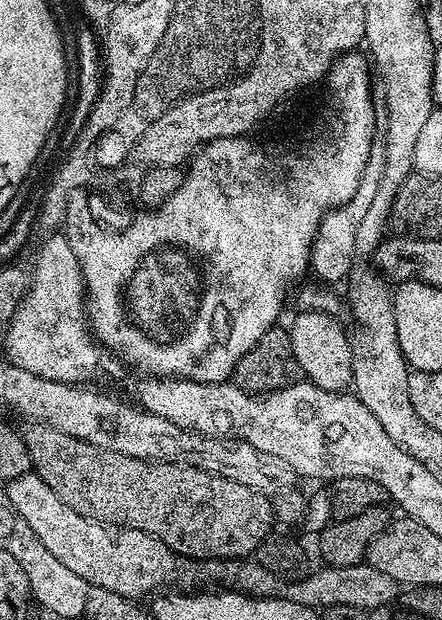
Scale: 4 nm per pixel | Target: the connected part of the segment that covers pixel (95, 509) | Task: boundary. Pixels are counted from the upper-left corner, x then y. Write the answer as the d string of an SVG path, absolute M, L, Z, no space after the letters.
M28 423L25 428L22 436L26 449L30 449L32 471L42 477L42 481L46 481L46 485L50 485L50 489L54 489L54 493L58 493L58 497L70 505L70 509L112 529L141 531L158 537L185 560L243 559L251 556L273 530L273 500L252 487L238 485L238 481L211 475L181 463L157 463L151 459L107 452L78 437L70 437L70 433L60 433L45 423Z

